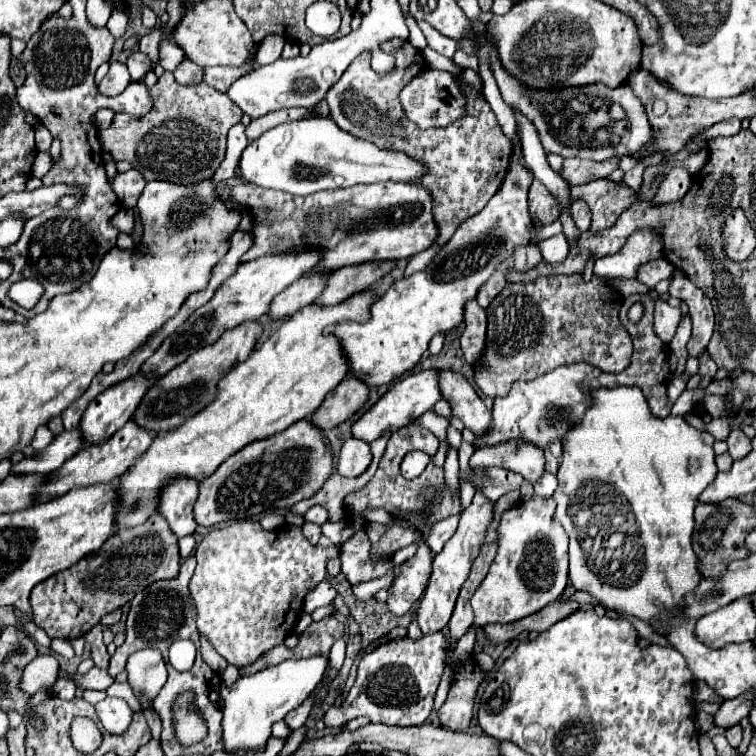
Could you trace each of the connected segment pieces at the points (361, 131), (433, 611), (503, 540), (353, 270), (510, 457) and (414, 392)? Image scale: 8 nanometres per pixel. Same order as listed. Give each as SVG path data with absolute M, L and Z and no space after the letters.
M400 39L382 43L380 49L394 55L394 71L388 75L378 75L370 67L370 53L358 55L344 71L340 81L334 83L332 91L328 91L326 95L326 101L330 105L330 117L342 131L352 133L358 139L372 141L380 149L402 151L428 167L424 179L416 179L416 185L424 187L432 195L432 215L436 219L436 225L440 227L436 243L444 245L454 235L456 227L460 227L462 219L480 213L492 199L492 195L500 189L510 167L512 141L504 135L486 99L460 77L458 83L468 95L468 115L464 115L464 119L458 119L456 123L450 123L448 127L420 131L404 115L398 95L408 79L414 79L416 75L420 75L420 71L426 69L424 55L408 41Z
M476 491L474 499L472 499L472 505L468 509L464 509L462 515L460 515L460 525L458 525L456 533L444 545L442 553L436 555L436 559L434 559L434 571L432 571L428 589L426 589L424 597L418 603L418 611L416 611L418 617L416 617L416 621L418 621L418 625L420 625L420 629L422 629L424 635L442 631L448 625L452 609L454 609L454 603L456 603L456 597L460 593L460 587L468 579L472 561L480 553L480 543L484 539L484 533L486 533L490 521L492 521L492 503L480 491Z
M532 495L528 501L504 511L498 527L498 551L490 571L472 597L474 623L456 645L450 667L458 667L470 655L476 629L492 623L512 623L528 617L556 601L568 583L568 535L554 519L556 503L552 497Z
M380 261L380 263L362 263L354 267L342 267L328 277L328 283L322 295L314 301L316 305L338 305L346 301L350 295L366 291L374 281L384 277L394 269L396 261Z
M510 439L492 447L478 447L470 457L470 467L504 467L536 483L544 473L544 451L524 439Z
M426 369L420 373L412 373L400 381L396 381L354 425L352 425L352 437L372 443L378 437L384 435L384 431L400 429L408 425L410 421L418 419L422 413L434 407L436 401L440 401L440 387L438 387L438 369Z

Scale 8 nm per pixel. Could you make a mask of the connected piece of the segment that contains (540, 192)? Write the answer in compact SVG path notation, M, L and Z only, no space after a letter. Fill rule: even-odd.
M534 179L528 189L528 211L532 215L532 223L548 225L556 221L556 211L552 211L552 205L556 205L552 193L538 179Z

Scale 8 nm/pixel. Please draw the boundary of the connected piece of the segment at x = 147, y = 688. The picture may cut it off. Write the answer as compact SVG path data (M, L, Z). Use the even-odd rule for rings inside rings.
M140 649L128 657L126 663L128 683L134 689L134 695L144 693L148 699L154 699L166 683L166 663L158 649Z

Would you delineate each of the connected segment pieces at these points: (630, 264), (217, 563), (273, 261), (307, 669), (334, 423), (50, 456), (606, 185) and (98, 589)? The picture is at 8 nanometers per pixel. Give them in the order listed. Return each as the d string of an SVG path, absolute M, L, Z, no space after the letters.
M636 229L626 247L614 255L596 259L594 273L616 279L634 279L638 269L648 261L662 257L662 239L658 229Z
M240 519L210 531L196 549L198 565L190 579L200 635L212 643L228 665L254 663L292 633L306 593L326 579L326 565L338 555L336 545L326 549L310 545L296 525L264 531L258 521Z
M304 251L304 253L286 253L286 255L268 255L260 257L248 263L242 263L232 277L228 277L220 289L216 289L214 297L200 309L196 309L170 337L162 341L162 345L152 353L140 367L140 373L144 373L148 379L160 379L172 367L180 365L188 359L194 351L202 349L204 345L214 343L220 339L220 335L228 329L234 329L246 321L258 321L270 307L272 299L288 285L292 285L296 279L300 279L308 267L314 267L318 263L316 251Z
M312 655L298 661L282 661L280 665L266 667L254 675L240 677L234 687L220 689L222 699L222 727L224 727L224 745L226 751L264 751L264 745L270 737L270 727L284 719L284 715L296 709L322 681L328 659L324 655Z
M346 377L334 391L326 395L310 421L322 431L334 429L350 415L354 415L366 403L366 399L368 387L356 377Z
M80 429L74 431L62 431L60 435L56 435L52 439L52 443L40 451L34 451L32 457L24 457L22 461L18 461L16 465L12 465L10 473L16 475L28 475L28 473L40 473L40 475L48 475L52 471L56 471L56 467L60 467L64 461L68 461L78 449L80 449Z
M598 179L586 185L576 185L572 187L572 193L576 199L582 199L588 203L590 211L592 211L592 233L606 229L610 225L616 223L616 219L620 217L622 211L626 211L630 207L630 203L634 203L636 199L636 191L620 185L620 183L612 183L608 179Z
M156 513L148 523L118 531L102 553L86 555L68 571L52 575L30 593L34 623L42 627L50 639L76 639L86 635L104 615L120 609L136 593L160 579L174 579L180 569L178 537L170 531L168 521Z

